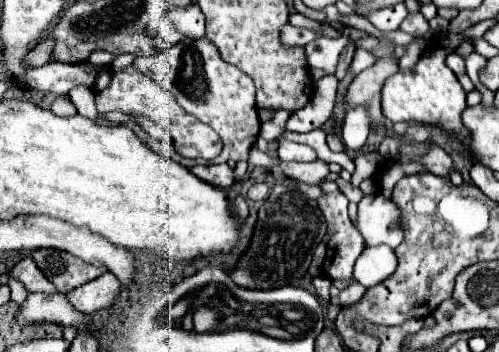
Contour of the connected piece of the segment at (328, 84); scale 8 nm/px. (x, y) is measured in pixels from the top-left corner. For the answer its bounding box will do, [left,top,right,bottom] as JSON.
[287,76,339,132]

